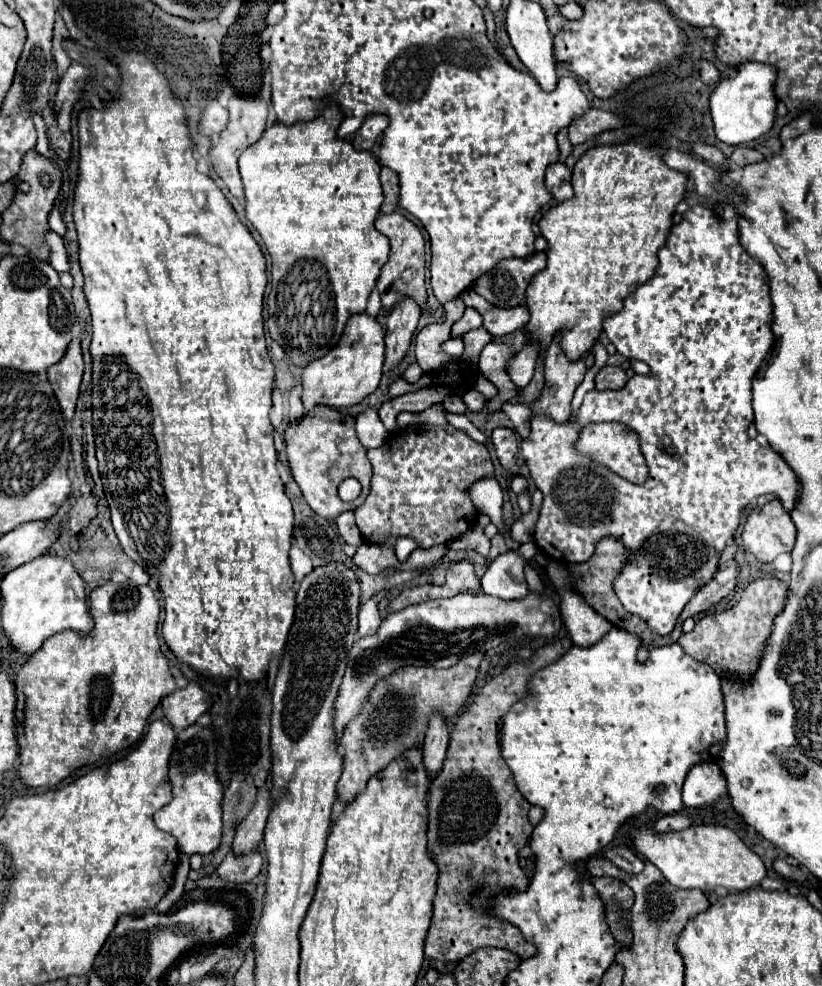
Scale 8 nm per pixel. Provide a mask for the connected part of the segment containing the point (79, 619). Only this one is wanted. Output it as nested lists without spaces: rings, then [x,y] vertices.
[[[47,554],[5,574],[1,582],[1,626],[19,656],[35,654],[49,636],[65,630],[73,630],[81,638],[87,636],[93,620],[87,610],[85,582],[75,566],[67,558]]]

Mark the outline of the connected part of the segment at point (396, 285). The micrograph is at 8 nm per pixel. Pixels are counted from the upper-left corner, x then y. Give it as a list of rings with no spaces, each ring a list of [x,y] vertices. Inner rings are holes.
[[[399,212],[377,216],[375,228],[383,236],[387,236],[387,240],[391,244],[389,262],[383,266],[381,276],[377,280],[377,290],[381,294],[383,308],[387,312],[391,312],[403,298],[413,298],[419,304],[421,312],[425,312],[425,308],[427,308],[427,290],[425,290],[425,240],[423,240],[419,228],[411,220],[407,220],[403,214],[399,214]]]

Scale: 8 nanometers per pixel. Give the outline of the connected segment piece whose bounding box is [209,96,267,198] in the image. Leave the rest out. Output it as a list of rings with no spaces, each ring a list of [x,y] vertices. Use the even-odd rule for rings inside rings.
[[[233,96],[229,100],[229,122],[227,122],[225,130],[219,134],[217,144],[211,148],[209,158],[211,158],[211,164],[217,172],[217,176],[227,184],[231,194],[237,198],[243,198],[243,184],[241,184],[241,176],[237,170],[237,158],[239,158],[241,150],[249,148],[251,144],[255,144],[261,138],[265,128],[267,128],[267,104],[263,102],[263,98]]]

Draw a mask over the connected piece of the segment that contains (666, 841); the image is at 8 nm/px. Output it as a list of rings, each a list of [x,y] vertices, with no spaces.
[[[695,822],[685,830],[667,834],[657,834],[649,824],[633,826],[631,842],[637,854],[655,864],[673,886],[683,890],[699,888],[703,892],[711,892],[715,886],[723,886],[729,892],[743,892],[747,888],[759,886],[767,874],[763,860],[751,852],[733,830],[719,824]]]

